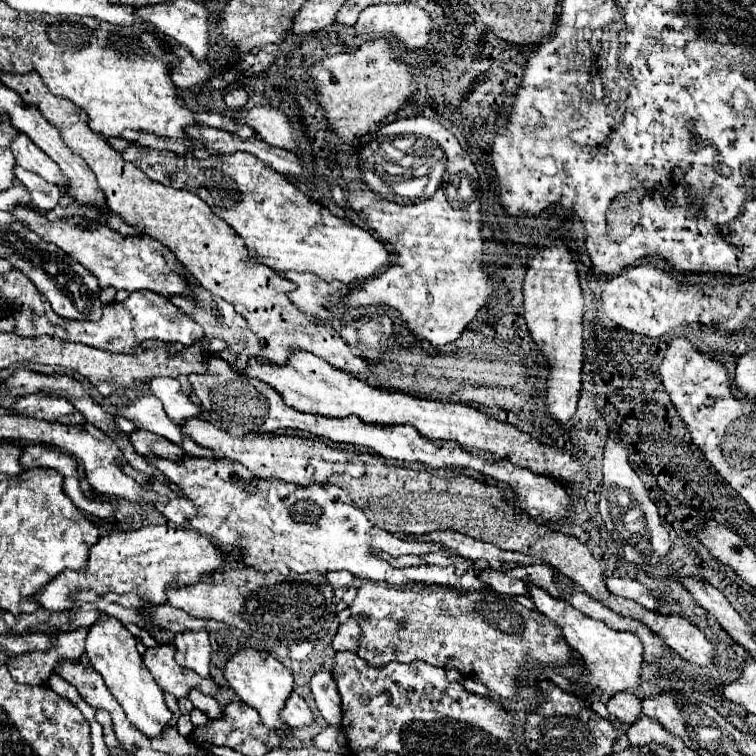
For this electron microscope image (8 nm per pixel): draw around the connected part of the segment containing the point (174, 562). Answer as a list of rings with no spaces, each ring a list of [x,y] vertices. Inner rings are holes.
[[[144,526],[132,532],[114,532],[100,538],[90,548],[86,572],[64,570],[44,586],[40,602],[48,612],[64,612],[74,606],[70,594],[86,588],[94,590],[96,594],[136,592],[154,604],[164,604],[168,588],[180,588],[200,580],[210,582],[210,574],[222,568],[224,558],[226,556],[206,536],[186,528]]]

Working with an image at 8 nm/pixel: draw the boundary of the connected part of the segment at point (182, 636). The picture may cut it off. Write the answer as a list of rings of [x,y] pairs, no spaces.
[[[186,630],[174,636],[174,646],[178,648],[178,660],[184,668],[194,670],[200,676],[210,676],[210,642],[206,630]]]

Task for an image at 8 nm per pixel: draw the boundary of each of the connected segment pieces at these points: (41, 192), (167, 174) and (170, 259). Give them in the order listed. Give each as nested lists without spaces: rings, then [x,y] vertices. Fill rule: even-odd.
[[[16,168],[16,178],[30,190],[32,204],[34,204],[36,208],[52,210],[52,208],[58,204],[58,200],[60,200],[60,196],[62,196],[60,186],[46,182],[46,180],[40,178],[38,174],[32,174],[32,172],[24,170],[24,168]]]
[[[128,146],[122,150],[122,156],[144,170],[148,178],[178,190],[186,188],[200,196],[216,216],[226,220],[244,238],[252,258],[276,272],[312,272],[326,282],[340,280],[344,284],[356,284],[384,270],[392,260],[392,254],[368,230],[336,218],[330,210],[292,186],[282,174],[252,158],[252,154],[214,154],[200,160],[190,152],[174,154],[146,146]]]
[[[22,204],[14,208],[14,216],[20,222],[28,224],[42,240],[54,242],[68,256],[76,258],[86,270],[90,270],[100,280],[100,288],[112,286],[116,290],[128,290],[128,292],[150,290],[168,300],[186,294],[186,288],[190,284],[190,274],[168,248],[156,244],[148,236],[120,236],[116,230],[108,226],[94,224],[92,228],[84,228],[76,220],[50,222],[38,210],[32,210]],[[164,252],[166,252],[166,260],[164,260]]]

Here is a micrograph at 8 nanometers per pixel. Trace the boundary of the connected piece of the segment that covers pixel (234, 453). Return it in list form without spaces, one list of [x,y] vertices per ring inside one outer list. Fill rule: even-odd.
[[[188,418],[182,426],[182,432],[186,436],[190,436],[198,446],[204,446],[204,448],[210,448],[214,452],[220,452],[232,460],[238,460],[242,462],[252,474],[260,474],[260,476],[276,476],[280,480],[286,480],[286,482],[296,482],[296,484],[302,484],[302,486],[308,486],[310,482],[310,466],[308,462],[304,460],[304,438],[298,438],[298,436],[278,436],[278,434],[260,434],[256,438],[234,438],[230,436],[225,430],[220,430],[216,426],[212,426],[210,422],[206,420],[200,420],[200,418]]]

